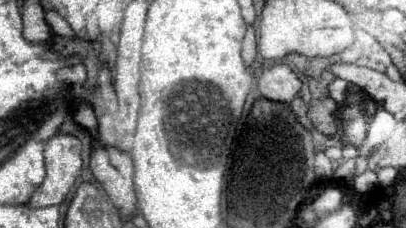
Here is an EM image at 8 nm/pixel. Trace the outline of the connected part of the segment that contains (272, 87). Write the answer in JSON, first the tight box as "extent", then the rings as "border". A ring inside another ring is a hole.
{"extent":[257,64,303,102],"border":[[[275,64],[261,74],[257,86],[263,98],[275,102],[291,102],[301,90],[301,84],[303,82],[293,68],[289,68],[287,64]]]}

